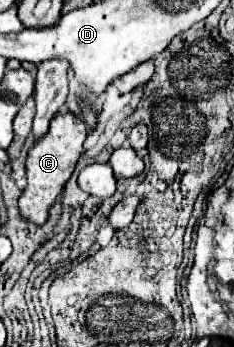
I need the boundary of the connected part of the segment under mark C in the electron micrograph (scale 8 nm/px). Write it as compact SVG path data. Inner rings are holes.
M72 112L68 114L56 114L50 130L34 142L34 146L28 152L26 158L26 176L28 176L28 186L24 194L20 196L20 212L24 218L28 218L34 224L44 224L48 218L50 206L56 202L56 198L62 194L64 184L70 180L74 166L82 154L82 144L86 140L86 124Z

